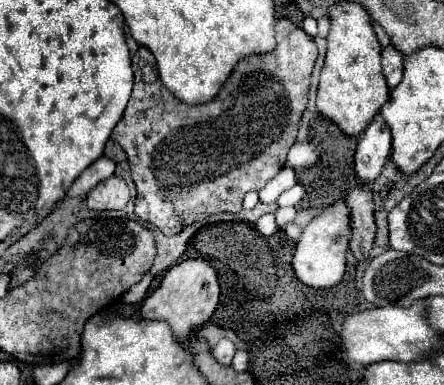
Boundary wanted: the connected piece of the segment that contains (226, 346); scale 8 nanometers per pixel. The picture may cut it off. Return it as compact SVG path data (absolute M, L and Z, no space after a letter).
M222 338L222 340L212 348L212 354L214 354L214 358L216 358L220 364L230 364L234 352L236 352L236 348L234 348L234 344L232 344L228 338Z

